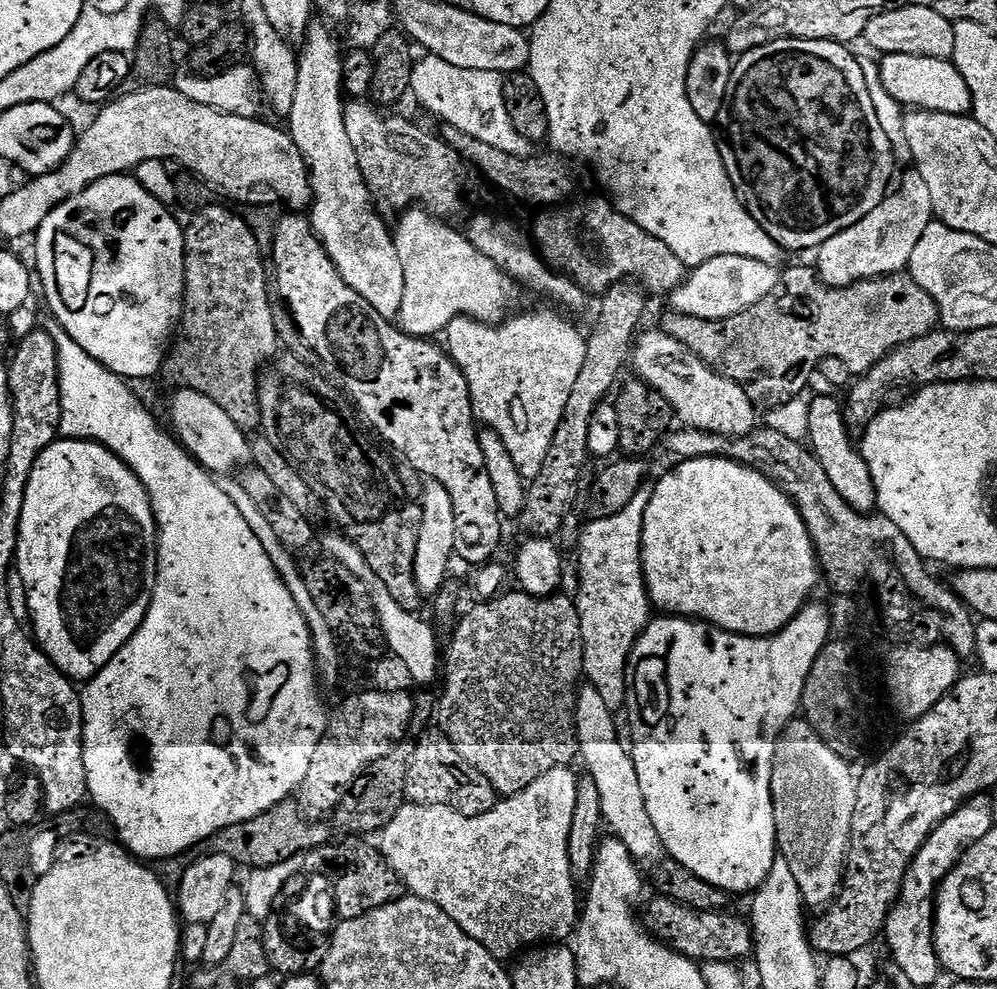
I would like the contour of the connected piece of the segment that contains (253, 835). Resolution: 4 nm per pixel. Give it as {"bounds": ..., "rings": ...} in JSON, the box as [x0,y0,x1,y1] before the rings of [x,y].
{"bounds":[154,799,330,890],"rings":[[[291,799],[278,802],[270,810],[258,814],[241,824],[226,826],[218,830],[210,838],[206,838],[201,844],[196,844],[190,850],[182,854],[172,856],[168,860],[157,860],[154,864],[156,877],[164,883],[164,887],[169,890],[179,889],[182,878],[190,866],[194,866],[196,860],[203,856],[221,856],[230,858],[238,866],[245,864],[245,869],[269,868],[278,866],[278,862],[286,862],[290,858],[311,852],[313,848],[319,848],[322,844],[329,843],[330,836],[324,826],[313,826],[304,819],[299,807],[294,806]]]}

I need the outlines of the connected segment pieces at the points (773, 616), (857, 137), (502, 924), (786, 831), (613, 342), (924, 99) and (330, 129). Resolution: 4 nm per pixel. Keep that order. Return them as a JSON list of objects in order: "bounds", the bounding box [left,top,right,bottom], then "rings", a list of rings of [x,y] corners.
[{"bounds":[640,456,822,637],"rings":[[[723,456],[686,460],[675,466],[677,468],[673,472],[668,472],[660,481],[655,481],[650,506],[646,506],[640,561],[644,564],[644,582],[648,586],[649,601],[655,607],[657,604],[661,613],[695,618],[714,628],[734,632],[737,636],[761,637],[779,632],[802,611],[805,604],[809,603],[811,596],[808,595],[815,590],[816,583],[822,580],[822,569],[817,561],[810,534],[806,530],[806,522],[800,516],[798,509],[792,505],[792,499],[761,472],[755,472],[753,468],[745,468],[743,464],[733,460],[725,460]]]},{"bounds":[714,40,894,252],"rings":[[[775,40],[766,46],[750,50],[733,63],[724,105],[714,122],[716,145],[722,154],[726,174],[734,190],[740,195],[741,202],[781,250],[788,251],[789,248],[792,252],[804,252],[807,248],[819,249],[821,244],[825,244],[842,230],[862,222],[862,218],[866,218],[870,210],[874,210],[884,201],[893,183],[894,153],[890,146],[890,138],[886,138],[882,122],[878,122],[878,114],[874,114],[874,102],[870,102],[870,90],[866,90],[866,78],[862,74],[859,59],[855,55],[852,57],[848,51],[845,45],[837,44],[835,40]]]},{"bounds":[379,767,578,958],"rings":[[[571,767],[550,770],[546,774],[542,774],[542,778],[530,782],[530,786],[526,786],[524,792],[501,799],[495,808],[491,808],[489,812],[481,816],[463,816],[446,806],[422,806],[405,802],[398,810],[398,814],[394,814],[394,818],[379,833],[380,855],[394,869],[401,885],[411,895],[422,898],[426,902],[434,902],[434,906],[438,906],[446,914],[450,914],[450,918],[454,918],[454,922],[458,922],[458,926],[462,926],[462,930],[466,930],[466,934],[470,934],[470,938],[474,938],[482,946],[486,946],[486,950],[490,950],[490,954],[494,954],[497,958],[512,955],[515,957],[533,946],[567,941],[575,933],[578,923],[578,900],[576,904],[578,881],[572,874],[570,854],[568,853],[570,828],[573,825],[574,810],[576,809],[576,782],[578,779],[577,773],[574,774],[572,771]]]},{"bounds":[772,718,857,909],"rings":[[[794,718],[776,740],[774,762],[772,763],[772,805],[774,806],[774,826],[776,846],[779,855],[790,866],[794,882],[798,882],[800,896],[809,909],[827,909],[840,895],[844,882],[844,869],[848,863],[848,846],[852,843],[852,823],[854,822],[854,802],[856,801],[857,777],[848,769],[849,761],[834,754],[820,735],[803,718]]]},{"bounds":[522,280,647,537],"rings":[[[631,280],[616,283],[601,297],[596,324],[586,338],[586,359],[582,371],[574,382],[574,390],[570,390],[570,402],[566,402],[562,422],[558,422],[558,430],[554,430],[554,442],[550,442],[550,451],[546,453],[546,462],[542,462],[542,470],[531,477],[526,488],[522,521],[525,530],[533,537],[555,537],[555,532],[567,522],[576,504],[576,495],[580,492],[580,475],[590,461],[590,418],[594,410],[598,410],[598,406],[609,399],[610,393],[617,387],[622,368],[626,368],[631,359],[633,340],[646,310],[647,292],[643,284]]]},{"bounds":[879,54,972,116],"rings":[[[887,54],[879,61],[882,86],[901,106],[921,112],[967,116],[972,111],[970,86],[951,60],[922,58],[910,54]]]},{"bounds":[290,23,406,321],"rings":[[[313,23],[306,33],[308,45],[305,46],[304,52],[302,48],[298,56],[298,90],[294,93],[294,106],[290,117],[292,143],[298,146],[302,158],[308,163],[308,171],[312,178],[314,197],[310,205],[312,230],[324,243],[324,249],[330,254],[338,274],[342,274],[346,286],[362,294],[362,298],[366,298],[366,302],[370,302],[370,306],[374,306],[378,314],[382,314],[387,320],[395,321],[402,310],[402,296],[406,286],[406,278],[402,272],[402,258],[398,258],[393,229],[390,224],[388,228],[387,222],[380,217],[374,193],[358,166],[358,154],[354,154],[350,138],[346,138],[344,56],[342,51],[340,52],[339,42],[332,37],[331,30],[327,28],[329,25],[324,24]]]}]

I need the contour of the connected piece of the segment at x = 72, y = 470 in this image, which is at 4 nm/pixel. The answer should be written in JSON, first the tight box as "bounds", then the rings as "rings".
{"bounds":[15,438,158,682],"rings":[[[58,438],[49,448],[42,450],[42,454],[38,458],[38,462],[34,462],[34,470],[30,470],[30,482],[26,486],[26,502],[22,502],[22,522],[20,523],[20,537],[18,538],[18,550],[16,551],[15,568],[22,574],[22,582],[26,582],[26,594],[28,595],[28,614],[30,617],[30,628],[34,633],[34,639],[39,644],[47,656],[52,660],[52,665],[58,671],[64,673],[69,680],[73,682],[87,682],[92,677],[97,676],[100,671],[114,658],[114,654],[118,654],[118,650],[122,650],[122,646],[126,646],[126,642],[130,642],[130,638],[138,630],[138,626],[142,626],[142,622],[148,613],[148,607],[152,601],[152,591],[156,585],[156,554],[158,551],[158,529],[156,527],[156,515],[152,509],[152,499],[148,497],[146,486],[142,486],[142,482],[138,478],[138,474],[134,474],[134,470],[130,466],[126,466],[126,462],[122,462],[122,458],[118,458],[104,444],[98,444],[94,440],[69,440],[67,438]]]}

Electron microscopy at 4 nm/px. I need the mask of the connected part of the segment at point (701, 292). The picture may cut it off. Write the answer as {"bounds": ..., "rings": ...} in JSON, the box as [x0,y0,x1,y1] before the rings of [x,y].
{"bounds":[670,254,781,320],"rings":[[[734,254],[710,258],[710,262],[691,269],[686,279],[670,293],[670,308],[673,312],[690,314],[703,320],[734,318],[734,314],[742,314],[742,310],[758,306],[762,298],[769,296],[776,289],[781,275],[781,269],[776,264],[763,264],[754,258],[742,258]]]}

